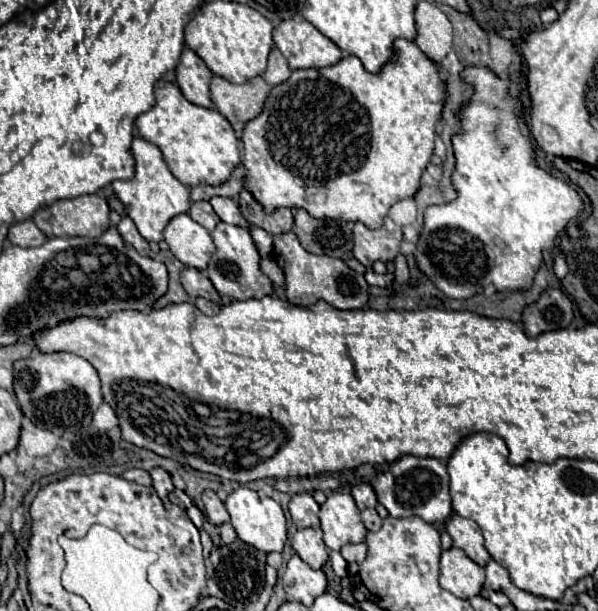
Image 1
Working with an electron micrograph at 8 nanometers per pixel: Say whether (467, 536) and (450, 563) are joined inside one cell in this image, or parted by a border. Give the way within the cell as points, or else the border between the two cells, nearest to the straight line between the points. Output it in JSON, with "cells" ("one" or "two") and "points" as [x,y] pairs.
{"cells":"two","points":[[453,546],[457,549],[462,549],[467,554],[467,557],[470,557],[477,565],[484,568]]}

